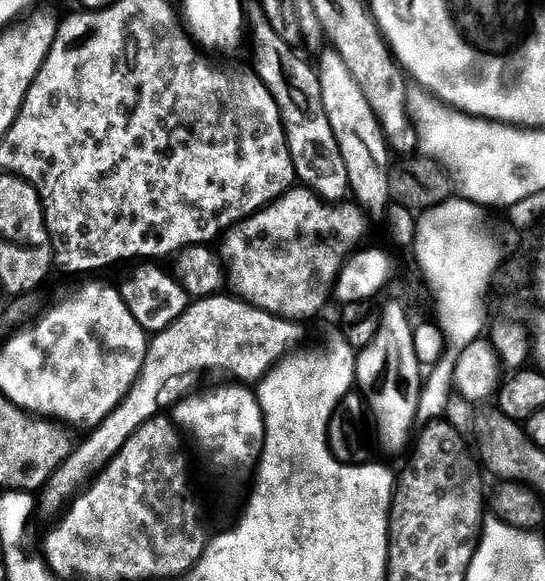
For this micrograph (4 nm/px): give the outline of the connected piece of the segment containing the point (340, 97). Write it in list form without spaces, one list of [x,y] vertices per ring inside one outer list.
[[[333,49],[325,52],[317,61],[317,73],[321,84],[321,100],[325,104],[325,116],[329,116],[329,128],[337,136],[337,148],[345,156],[345,172],[349,172],[350,193],[355,194],[354,201],[362,206],[372,219],[388,217],[393,206],[391,193],[391,175],[393,165],[387,156],[389,147],[383,136],[383,129],[375,113],[369,108],[369,102],[359,88],[349,68],[341,60],[339,53]]]

